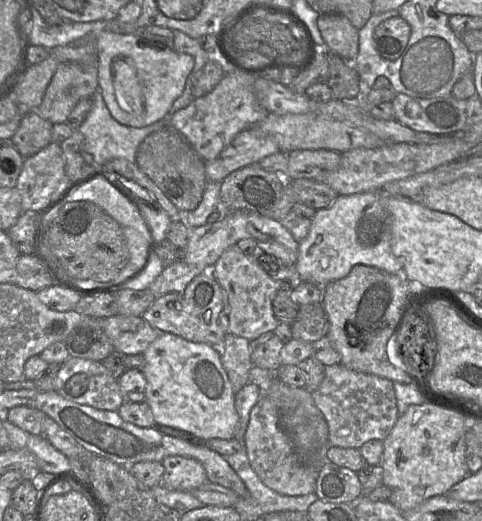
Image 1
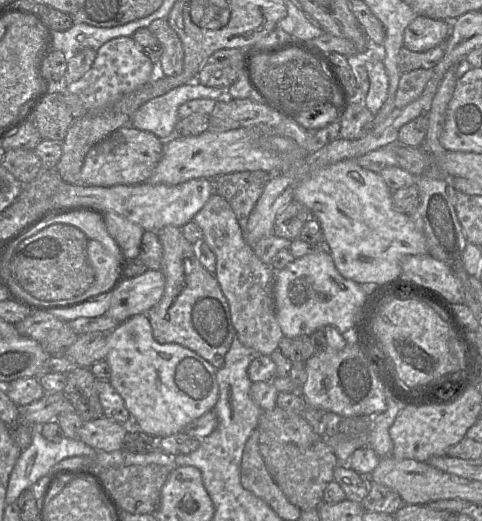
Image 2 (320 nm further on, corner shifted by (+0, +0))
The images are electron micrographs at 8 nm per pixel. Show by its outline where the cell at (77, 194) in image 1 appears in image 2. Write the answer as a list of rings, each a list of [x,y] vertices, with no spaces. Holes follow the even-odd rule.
[[[94,210],[82,213],[65,214],[48,220],[45,225],[69,224],[85,233],[89,241],[98,241],[109,253],[122,264],[125,262],[116,241],[108,233],[103,214]]]

